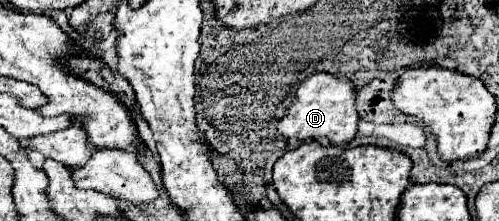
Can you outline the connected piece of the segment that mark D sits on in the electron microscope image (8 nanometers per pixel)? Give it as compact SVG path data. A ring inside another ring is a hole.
M316 72L308 76L296 90L294 102L278 122L276 130L284 138L298 140L320 140L330 144L348 144L356 136L358 114L354 108L354 88L348 78L334 76L328 72Z

